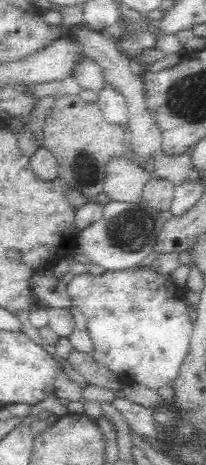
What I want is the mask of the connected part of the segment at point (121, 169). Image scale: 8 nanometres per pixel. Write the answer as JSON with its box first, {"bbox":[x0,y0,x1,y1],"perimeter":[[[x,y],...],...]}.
{"bbox":[104,157,149,203],"perimeter":[[[122,157],[110,162],[104,191],[109,196],[109,200],[137,203],[149,179],[149,172],[145,165],[134,165],[126,162]]]}

